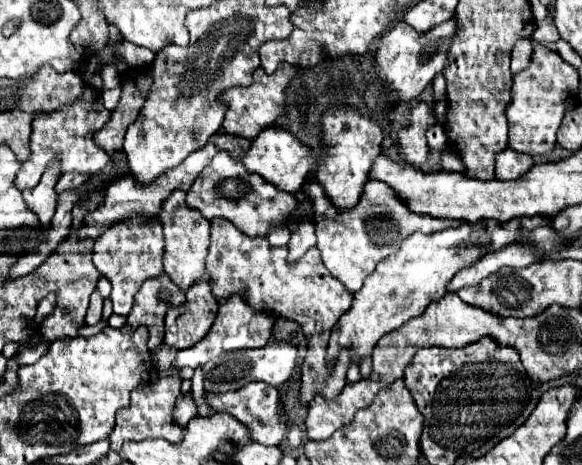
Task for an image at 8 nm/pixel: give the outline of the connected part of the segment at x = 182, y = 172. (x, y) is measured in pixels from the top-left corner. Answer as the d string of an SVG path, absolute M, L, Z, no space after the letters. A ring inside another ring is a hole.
M214 134L206 146L202 150L196 150L194 154L190 154L180 166L172 168L172 170L166 170L166 174L160 174L154 182L150 184L136 184L134 182L134 176L128 174L120 180L112 180L104 186L104 198L102 198L102 204L98 208L94 208L82 222L82 226L86 226L86 238L98 238L106 228L110 228L114 222L118 220L126 220L126 218L134 218L134 216L156 216L158 210L162 208L162 202L172 194L172 190L180 188L180 190L190 190L192 182L196 180L196 176L202 172L202 168L214 158L216 152L220 150L226 150L232 154L232 158L240 160L242 158L242 150L236 150L228 144L228 136L224 134Z

